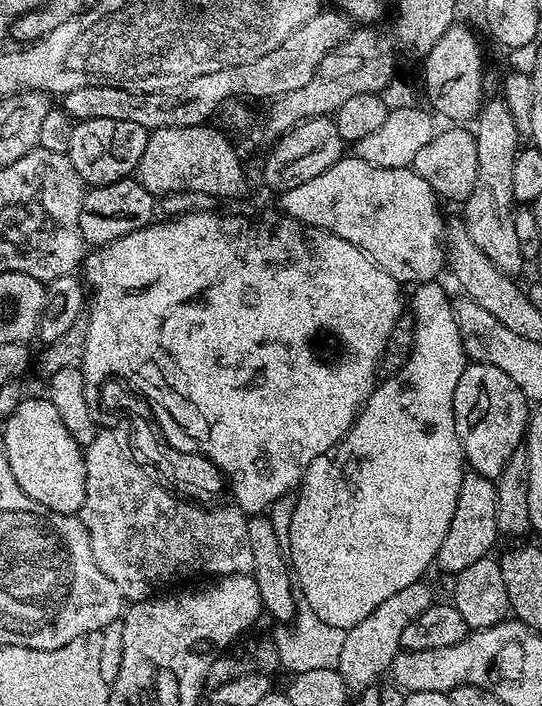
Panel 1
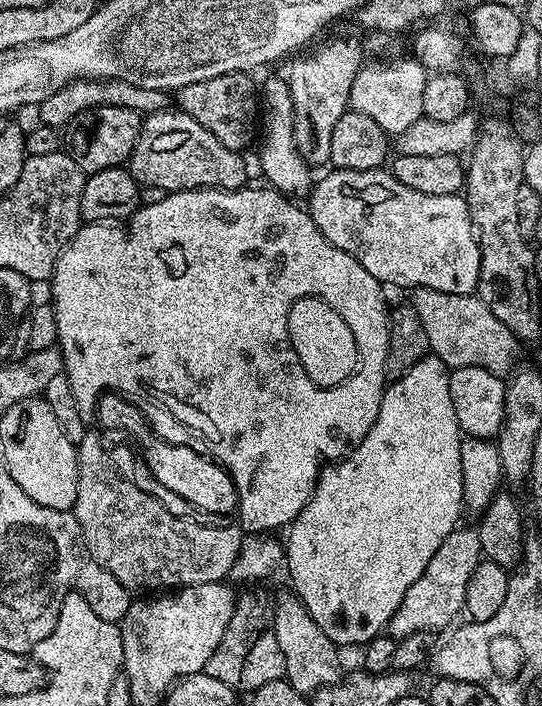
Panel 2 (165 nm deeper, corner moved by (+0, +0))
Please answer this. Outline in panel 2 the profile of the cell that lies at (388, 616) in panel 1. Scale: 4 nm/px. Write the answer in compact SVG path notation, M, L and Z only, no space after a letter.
M457 526L445 538L442 546L434 550L434 558L426 562L426 570L422 570L422 578L418 578L418 582L414 582L414 586L406 590L398 610L394 610L386 629L387 635L393 640L401 640L419 632L439 633L439 628L447 629L453 623L451 620L464 612L466 586L470 583L470 574L474 574L482 559L477 529L472 526L464 527Z

